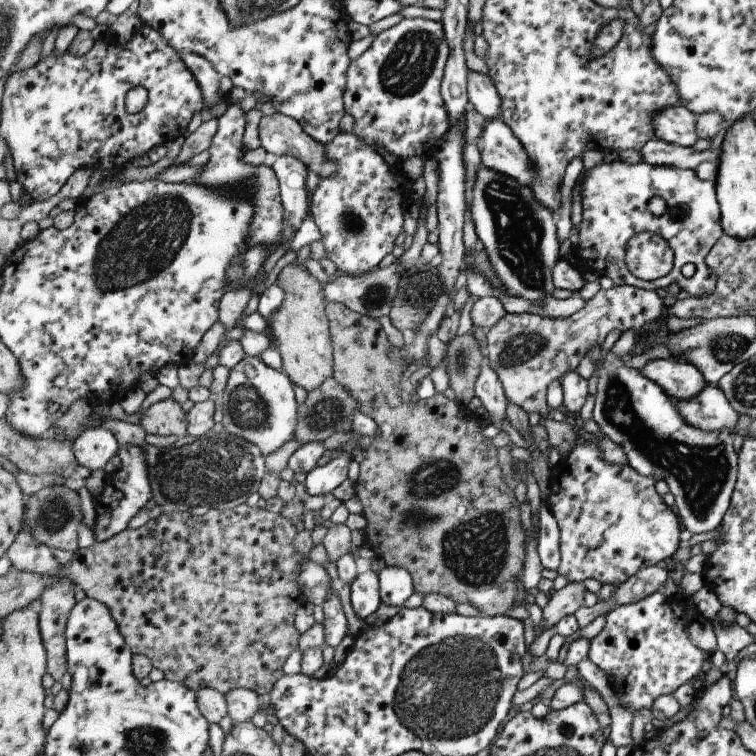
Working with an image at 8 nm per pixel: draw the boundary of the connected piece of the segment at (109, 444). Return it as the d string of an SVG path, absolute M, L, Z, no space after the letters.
M104 427L87 429L72 446L77 464L86 467L89 471L104 471L109 460L117 456L121 448L115 434Z

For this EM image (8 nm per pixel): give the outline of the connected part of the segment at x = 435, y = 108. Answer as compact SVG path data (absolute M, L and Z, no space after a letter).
M405 18L377 35L371 46L352 61L348 72L344 104L346 113L356 122L353 133L359 134L359 138L365 138L371 145L382 146L386 152L402 161L413 156L433 158L452 124L442 95L444 74L450 57L452 48L449 47L445 26L441 21Z

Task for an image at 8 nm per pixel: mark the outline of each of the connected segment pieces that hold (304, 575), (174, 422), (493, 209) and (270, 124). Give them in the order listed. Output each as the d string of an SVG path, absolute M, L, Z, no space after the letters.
M307 560L303 564L301 576L299 576L299 586L305 599L317 606L323 605L331 594L331 576L325 570L325 566Z
M171 397L151 405L142 414L140 424L148 434L152 435L177 435L181 439L189 436L185 410Z
M485 166L477 172L469 200L478 238L489 254L500 288L531 302L545 302L545 298L554 296L557 288L552 280L553 268L563 259L559 252L557 215L547 206L541 206L529 186Z
M274 112L271 116L262 116L258 127L261 147L269 153L281 156L295 156L313 171L320 179L331 178L339 166L327 160L325 145L313 140L303 126L293 118Z

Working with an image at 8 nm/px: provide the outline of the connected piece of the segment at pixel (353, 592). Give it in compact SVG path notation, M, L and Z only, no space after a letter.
M369 569L359 574L350 586L350 599L356 616L363 621L373 612L377 612L382 603L379 573Z

